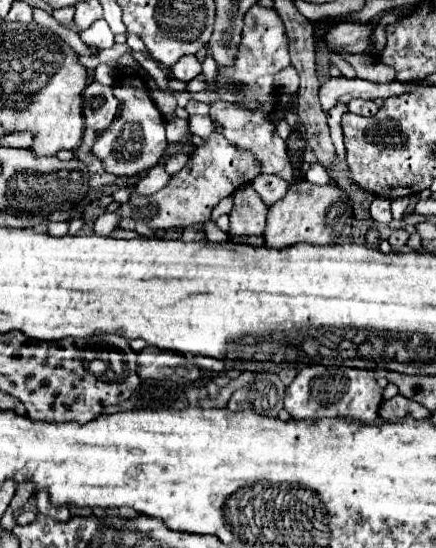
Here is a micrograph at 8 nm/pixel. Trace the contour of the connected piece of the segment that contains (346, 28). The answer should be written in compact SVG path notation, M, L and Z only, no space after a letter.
M340 22L328 28L324 40L334 50L342 50L346 54L358 54L368 48L370 34L372 34L372 28L368 24Z

